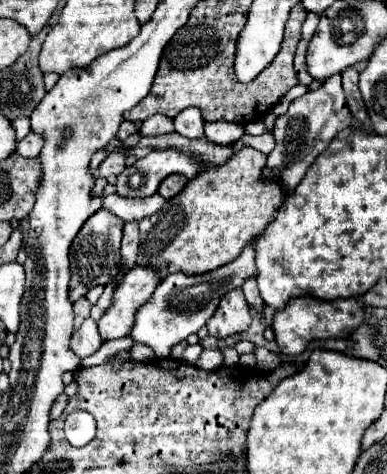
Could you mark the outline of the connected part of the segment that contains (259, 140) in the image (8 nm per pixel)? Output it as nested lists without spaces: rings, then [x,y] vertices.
[[[265,133],[258,136],[244,134],[233,147],[235,147],[235,151],[239,151],[244,146],[253,147],[268,155],[274,149],[275,138],[272,133]]]

